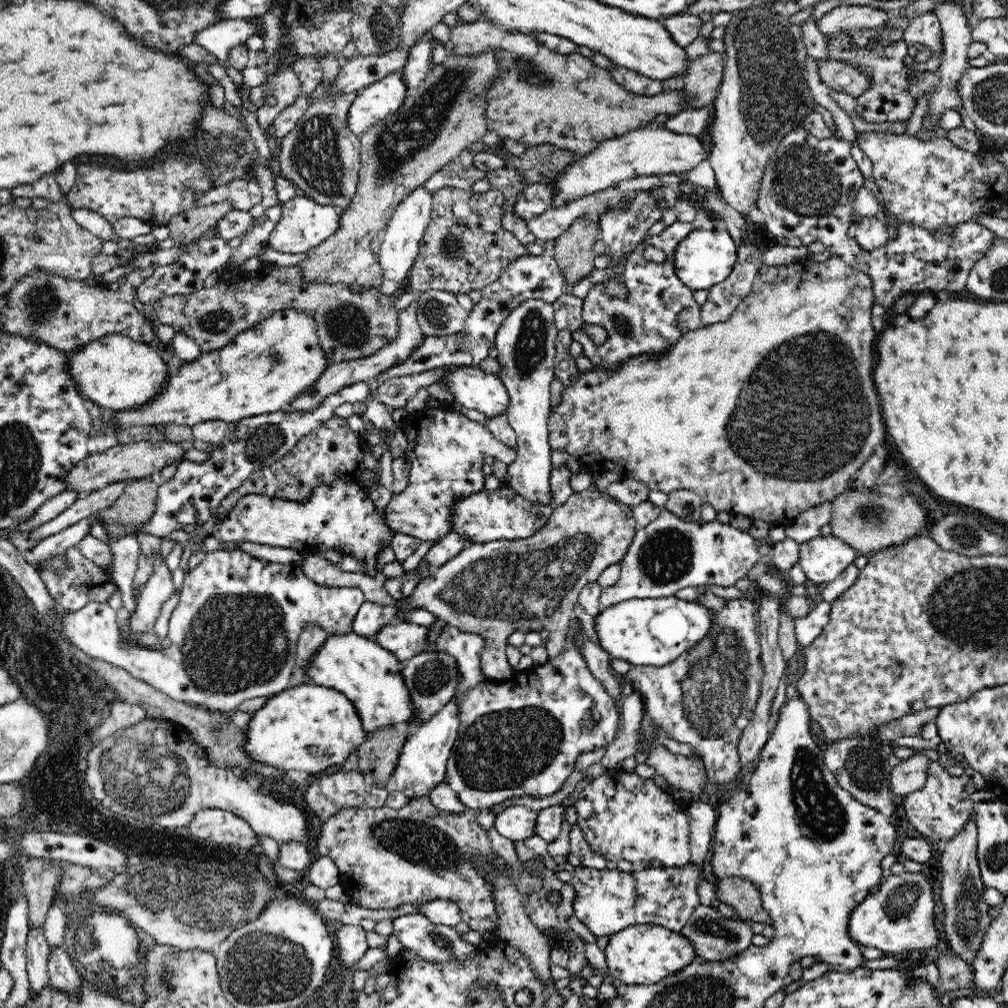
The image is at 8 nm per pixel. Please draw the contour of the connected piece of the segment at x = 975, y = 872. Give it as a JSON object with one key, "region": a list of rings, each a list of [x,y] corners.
{"region":[[[972,812],[972,817],[966,823],[966,826],[951,838],[940,856],[940,870],[942,872],[942,881],[940,884],[940,896],[944,905],[944,918],[942,927],[944,935],[948,941],[947,953],[951,956],[960,957],[969,965],[975,958],[979,946],[985,937],[986,931],[992,918],[988,913],[988,905],[984,901],[984,893],[987,887],[980,876],[980,867],[978,866],[978,827]]]}

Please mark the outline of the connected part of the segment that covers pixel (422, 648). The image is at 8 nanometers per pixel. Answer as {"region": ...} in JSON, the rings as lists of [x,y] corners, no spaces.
{"region":[[[402,623],[389,625],[380,630],[380,633],[373,637],[374,642],[381,644],[386,650],[393,652],[399,659],[398,662],[410,660],[414,656],[418,656],[422,652],[431,651],[431,642],[429,642],[430,629],[428,627],[419,626],[413,623]]]}

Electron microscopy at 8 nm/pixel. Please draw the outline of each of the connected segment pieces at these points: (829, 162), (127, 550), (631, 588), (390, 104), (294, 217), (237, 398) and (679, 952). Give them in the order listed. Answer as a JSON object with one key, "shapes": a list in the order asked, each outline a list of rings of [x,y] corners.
{"shapes":[[[[804,127],[794,128],[790,134],[786,134],[779,142],[775,150],[774,158],[768,162],[764,174],[759,180],[757,208],[762,210],[765,216],[763,229],[778,242],[783,239],[800,238],[803,245],[813,242],[822,242],[831,250],[832,256],[839,257],[844,263],[869,274],[873,282],[875,301],[883,307],[890,308],[896,300],[904,294],[918,294],[921,291],[938,294],[967,294],[967,280],[970,270],[978,260],[992,246],[995,234],[988,228],[983,228],[973,222],[962,222],[962,225],[946,232],[930,233],[916,224],[900,223],[897,227],[897,236],[888,240],[886,245],[879,249],[866,251],[856,243],[855,237],[848,237],[848,227],[851,225],[853,209],[852,202],[856,194],[864,185],[864,176],[858,168],[858,164],[852,158],[851,144],[840,137],[829,137],[824,140],[813,136]]],[[[94,522],[90,526],[90,534],[111,547],[113,563],[110,570],[116,579],[117,589],[121,592],[122,607],[128,610],[130,615],[134,615],[138,604],[133,596],[132,580],[141,554],[138,536],[112,537],[100,522]]],[[[664,508],[648,526],[637,529],[631,545],[619,562],[619,578],[613,585],[602,589],[600,604],[603,609],[608,609],[626,600],[666,598],[686,587],[704,588],[709,584],[724,586],[724,588],[734,586],[759,561],[758,547],[766,544],[765,542],[765,540],[754,539],[748,531],[740,531],[740,529],[732,527],[730,523],[725,524],[714,520],[701,521],[696,524],[686,521],[686,519],[678,517],[678,514],[672,513],[670,509]]],[[[390,73],[353,95],[348,110],[350,131],[359,138],[374,123],[394,114],[406,100],[406,80]]],[[[306,195],[296,196],[282,204],[281,207],[281,218],[270,233],[267,244],[267,247],[278,250],[278,252],[286,252],[286,254],[307,252],[314,249],[314,246],[318,246],[320,242],[326,241],[340,228],[342,210],[334,206],[316,203]]],[[[280,310],[238,334],[221,350],[184,362],[153,402],[126,413],[106,411],[103,426],[96,434],[102,434],[110,421],[116,423],[116,432],[121,437],[128,427],[143,426],[152,431],[157,424],[168,422],[191,427],[207,420],[229,423],[283,411],[320,380],[330,363],[318,342],[313,318],[303,310]]],[[[634,925],[610,935],[604,950],[609,976],[628,985],[650,985],[677,974],[697,960],[696,947],[686,934],[658,925]]]]}

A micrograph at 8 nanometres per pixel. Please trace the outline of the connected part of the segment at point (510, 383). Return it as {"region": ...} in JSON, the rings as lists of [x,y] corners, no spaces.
{"region":[[[528,299],[518,308],[511,310],[496,332],[496,360],[502,368],[498,377],[506,385],[510,397],[509,412],[506,414],[510,426],[517,434],[516,458],[507,466],[504,478],[526,501],[546,504],[552,509],[550,474],[552,473],[552,447],[549,442],[549,416],[552,396],[550,384],[555,378],[556,338],[558,327],[555,323],[553,303],[540,299]]]}

